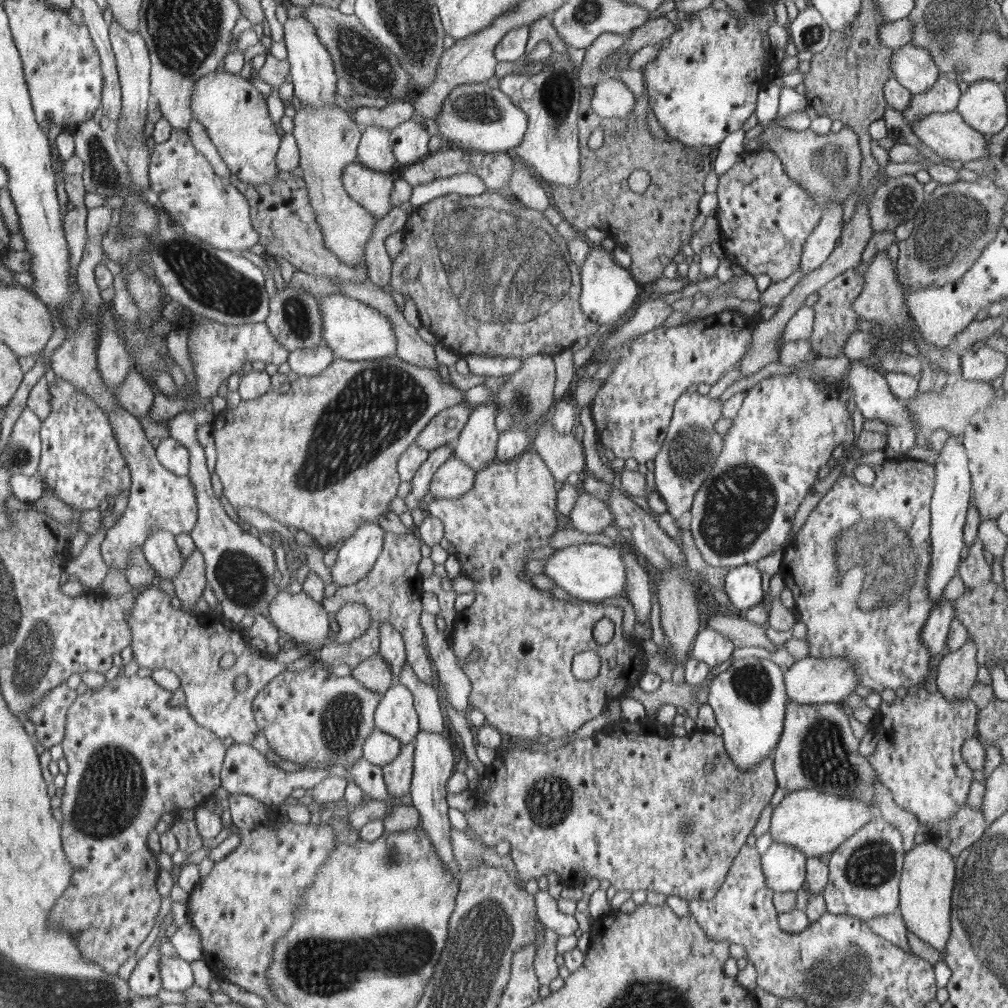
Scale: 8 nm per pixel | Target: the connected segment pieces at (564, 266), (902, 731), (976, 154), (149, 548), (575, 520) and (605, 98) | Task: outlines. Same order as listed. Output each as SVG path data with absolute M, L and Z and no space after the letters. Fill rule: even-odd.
M483 192L477 197L465 197L463 194L451 193L447 196L428 201L420 207L414 209L409 215L403 233L404 248L393 260L391 270L391 286L396 290L396 296L410 296L417 308L421 326L428 328L437 337L439 344L450 349L458 356L466 354L480 354L491 356L492 358L532 358L533 354L552 356L568 350L578 340L584 336L594 334L600 326L597 322L590 320L582 311L579 305L581 286L583 285L583 274L581 264L572 258L570 242L560 234L560 226L548 218L548 214L541 213L540 210L527 208L520 199L512 196L512 202L506 196L498 192ZM416 263L420 266L420 275L414 281L406 281L402 277L402 270L408 264Z
M921 688L914 695L907 693L904 698L896 697L891 704L882 700L876 711L875 717L880 720L878 732L884 730L886 746L882 748L882 744L877 744L874 754L866 758L875 768L880 782L892 793L894 802L904 810L914 813L927 835L943 820L951 820L968 798L974 774L964 760L961 746L965 740L979 734L979 710L974 703L970 698L950 702L939 690L932 693Z
M957 110L918 117L912 123L911 130L921 140L922 144L930 147L945 163L961 165L986 158L991 152L990 146L986 142L990 137L976 132L974 128L970 128L968 124L965 124Z
M157 530L145 540L143 555L160 579L168 581L172 581L186 563L180 546L174 542L174 534L166 530Z
M588 493L578 495L572 512L566 516L570 526L587 534L600 534L614 519L610 506Z
M602 77L594 88L590 104L601 118L626 120L636 106L636 98L622 81Z

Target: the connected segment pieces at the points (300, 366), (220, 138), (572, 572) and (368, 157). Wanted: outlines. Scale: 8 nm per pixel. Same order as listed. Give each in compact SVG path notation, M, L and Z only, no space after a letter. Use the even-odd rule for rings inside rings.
M322 344L314 348L297 348L290 353L287 361L299 377L314 377L330 366L333 355L334 351Z
M214 69L195 82L192 92L191 110L204 129L218 154L228 165L230 173L238 180L248 184L274 184L278 178L276 170L276 152L280 146L280 136L276 134L276 125L266 110L266 102L260 92L250 84L250 80L234 76L225 70ZM254 90L254 100L250 98Z
M573 544L566 548L558 548L552 555L544 557L546 568L544 575L554 581L554 586L571 594L572 597L599 603L607 598L620 596L627 590L627 566L623 559L623 552L617 545L608 547L602 544Z
M378 126L363 128L356 162L377 172L391 172L397 161L392 154L390 134L386 128Z

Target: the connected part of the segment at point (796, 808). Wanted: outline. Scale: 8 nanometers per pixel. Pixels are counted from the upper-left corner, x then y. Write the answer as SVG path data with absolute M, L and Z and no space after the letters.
M802 789L787 792L782 801L773 808L769 831L776 844L789 844L807 858L825 859L847 838L878 816L879 810L874 802L865 802L853 796Z

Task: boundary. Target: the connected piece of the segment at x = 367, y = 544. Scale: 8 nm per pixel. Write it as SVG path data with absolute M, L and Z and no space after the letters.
M376 522L360 526L352 536L339 544L331 576L337 587L357 584L367 578L383 550L386 532Z

